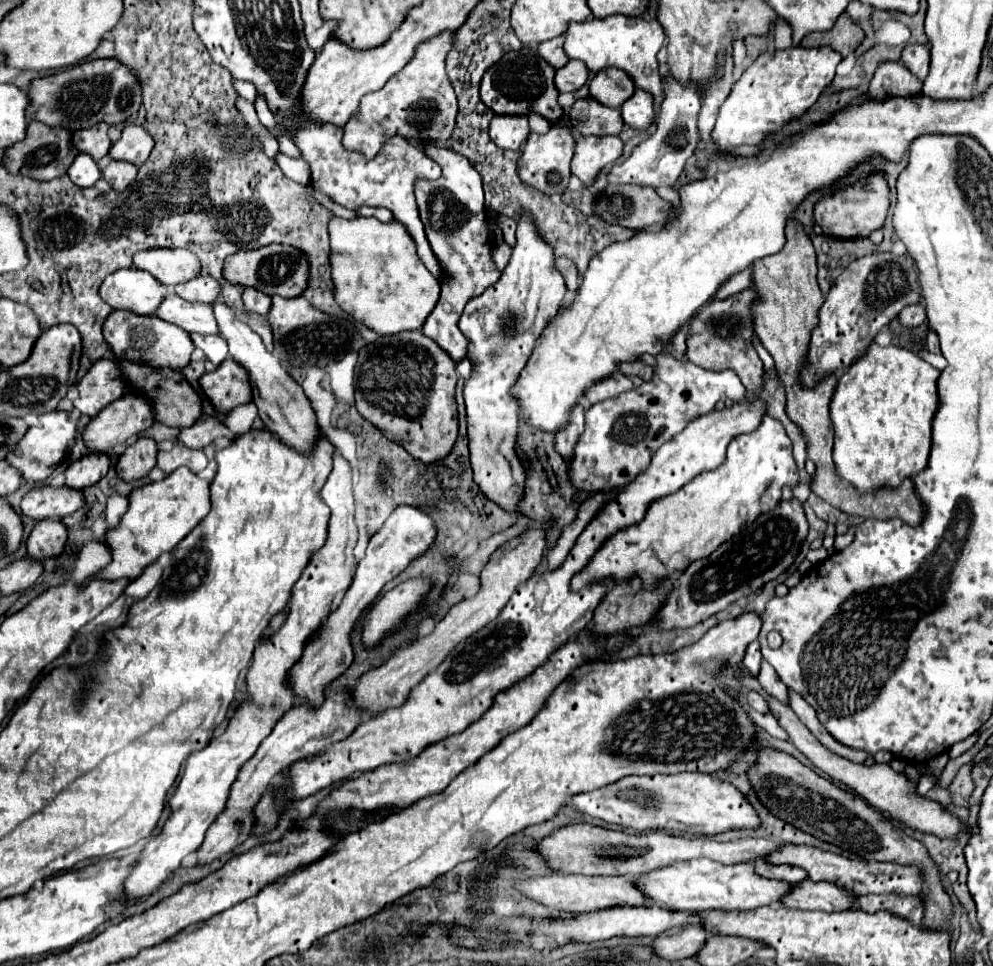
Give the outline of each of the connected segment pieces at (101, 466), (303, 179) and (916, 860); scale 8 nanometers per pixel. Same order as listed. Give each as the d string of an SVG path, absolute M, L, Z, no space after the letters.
M91 452L69 464L69 468L65 470L65 484L79 490L87 488L99 482L109 472L109 464L111 464L111 458L107 454Z
M277 152L275 156L275 162L279 164L279 168L283 170L283 174L291 180L297 180L301 184L309 184L309 166L305 160L301 158L291 158L291 156L285 156L283 152Z
M759 748L759 762L749 770L749 780L759 794L759 800L781 820L793 824L795 828L813 834L819 840L831 842L843 850L855 852L865 860L881 860L881 862L895 862L895 864L917 864L923 872L925 884L929 890L923 892L925 896L925 928L947 928L953 906L947 892L941 886L941 874L933 860L929 858L925 846L917 840L909 838L901 828L893 826L881 812L871 808L865 800L857 794L847 792L833 782L817 776L811 768L795 760L785 752L777 752L773 748Z

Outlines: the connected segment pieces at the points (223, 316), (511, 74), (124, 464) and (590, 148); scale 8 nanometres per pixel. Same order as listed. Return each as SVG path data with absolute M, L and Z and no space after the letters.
M215 302L215 318L221 330L221 336L229 342L229 354L235 362L239 362L251 378L251 386L253 386L253 402L259 408L259 418L263 420L265 428L273 434L277 434L277 438L293 448L299 454L309 456L321 436L319 424L317 424L317 416L303 392L303 388L281 368L279 360L269 354L265 350L265 344L261 340L259 334L255 334L247 324L243 324L241 320L237 320L233 316L233 312L223 304L223 302Z
M521 48L517 52L505 54L501 62L497 62L481 80L481 100L495 114L529 114L537 112L545 116L551 124L557 124L563 118L563 108L557 102L557 86L555 86L555 68L549 66L537 52L529 48Z
M137 438L117 460L117 476L125 482L147 478L157 464L157 442L153 438Z
M583 136L577 140L575 156L571 162L571 172L585 184L591 186L603 166L613 164L623 152L623 142L619 136Z

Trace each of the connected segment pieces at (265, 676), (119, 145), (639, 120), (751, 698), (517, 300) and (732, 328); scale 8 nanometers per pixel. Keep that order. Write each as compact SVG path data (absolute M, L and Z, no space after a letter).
M337 450L333 452L333 470L321 488L321 500L331 508L329 534L327 542L317 554L313 554L309 566L305 568L299 582L293 586L289 616L281 630L269 638L269 642L259 642L253 654L251 666L245 670L245 686L249 686L249 702L241 702L241 706L231 708L229 722L223 732L211 738L211 742L203 750L195 750L189 754L185 762L183 778L169 800L171 818L165 822L159 836L151 838L145 850L139 854L139 862L133 868L133 874L125 882L127 894L133 898L141 898L153 894L179 866L181 860L199 850L209 826L217 820L217 816L225 810L225 802L229 800L229 786L233 786L233 778L237 778L237 770L253 758L259 742L263 742L277 718L295 704L293 686L289 686L289 670L301 660L307 638L323 624L333 608L333 600L339 592L347 592L353 584L353 566L355 556L353 548L357 544L357 524L355 524L355 502L353 502L353 466L347 458L343 458Z
M129 124L123 128L121 138L111 146L109 158L125 160L139 168L149 158L153 146L155 146L153 136L149 136L149 132L145 132L143 126Z
M635 90L633 98L623 102L621 106L621 118L623 122L633 130L647 130L655 118L653 112L653 96L645 90Z
M755 690L747 692L747 702L749 702L749 706L751 706L753 710L757 710L757 712L761 712L761 714L767 714L767 712L769 712L767 700L765 700L759 692L755 692Z
M523 214L517 222L517 244L513 248L513 256L503 270L501 278L489 286L481 296L467 302L459 328L463 336L469 340L467 358L473 364L473 372L465 382L463 396L467 406L467 434L469 434L469 450L471 450L471 468L475 472L475 482L483 490L487 498L497 502L505 510L515 510L517 500L525 490L525 470L515 452L515 438L517 438L517 422L519 422L519 402L513 396L513 386L517 384L521 370L527 366L537 340L543 336L543 330L549 326L553 316L559 312L561 298L565 294L565 282L561 274L553 268L553 248L541 240L537 234L533 220L529 214Z
M747 288L735 296L729 296L727 300L713 300L711 304L703 306L697 318L693 318L687 336L687 358L691 362L711 370L725 370L725 368L735 370L749 392L755 392L761 386L761 378L765 372L757 352L749 348L753 332L753 318L749 312L749 304L753 302L753 298L755 298L753 288Z

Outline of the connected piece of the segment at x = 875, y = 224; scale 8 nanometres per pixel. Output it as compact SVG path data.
M873 172L865 178L859 178L853 186L837 190L829 196L823 196L815 204L815 222L823 228L825 234L837 238L867 238L873 230L881 228L889 212L889 184L883 172Z

